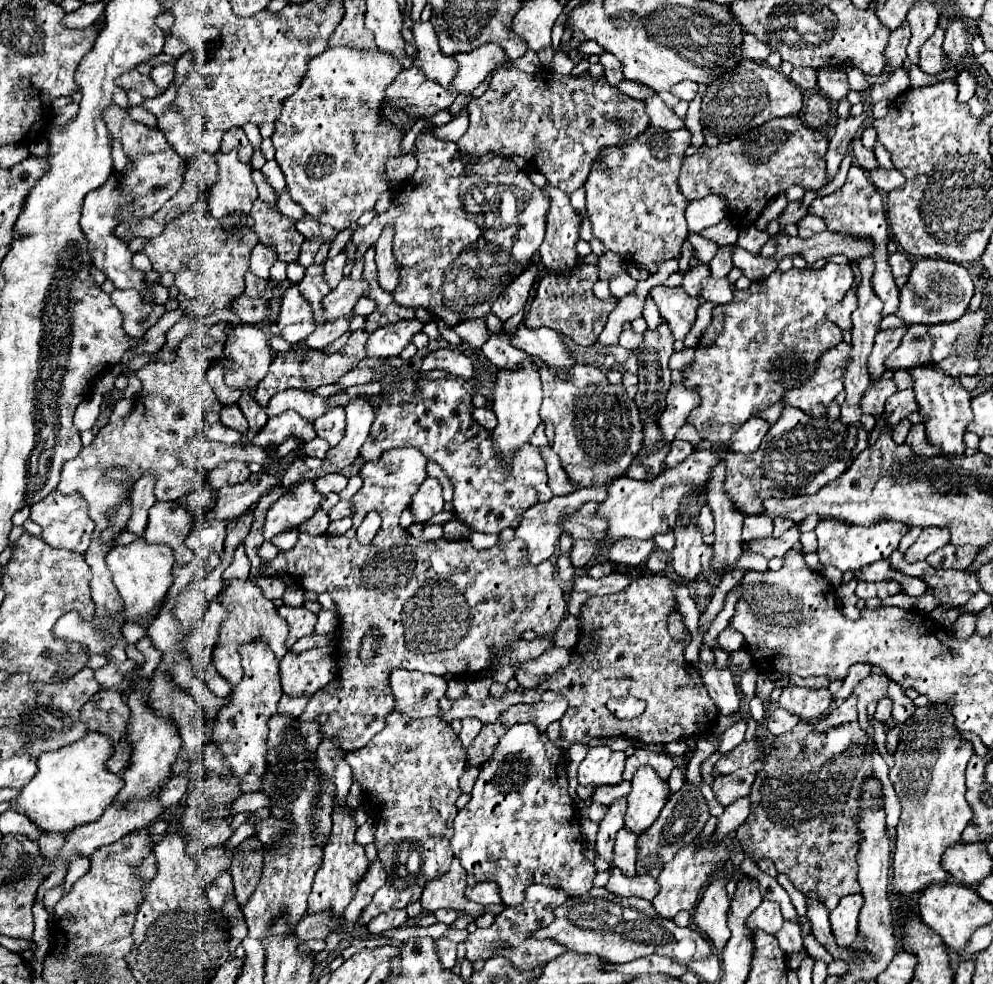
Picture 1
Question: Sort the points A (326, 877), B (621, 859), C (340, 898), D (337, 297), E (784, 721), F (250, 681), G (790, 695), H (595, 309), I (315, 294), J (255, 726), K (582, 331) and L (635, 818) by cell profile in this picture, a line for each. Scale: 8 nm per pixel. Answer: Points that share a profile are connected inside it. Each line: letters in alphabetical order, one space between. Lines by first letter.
A C
B
D
E
F J
G
H K
I
L

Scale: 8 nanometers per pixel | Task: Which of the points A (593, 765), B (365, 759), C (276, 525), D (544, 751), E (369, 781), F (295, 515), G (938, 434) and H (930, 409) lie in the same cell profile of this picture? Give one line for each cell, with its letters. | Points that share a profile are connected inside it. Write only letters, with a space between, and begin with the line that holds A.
A
B E
C F
D
G H

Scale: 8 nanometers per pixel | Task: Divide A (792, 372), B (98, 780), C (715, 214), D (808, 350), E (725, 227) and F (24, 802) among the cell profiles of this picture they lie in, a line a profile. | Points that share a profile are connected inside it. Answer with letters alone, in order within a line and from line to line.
A D
B F
C
E

